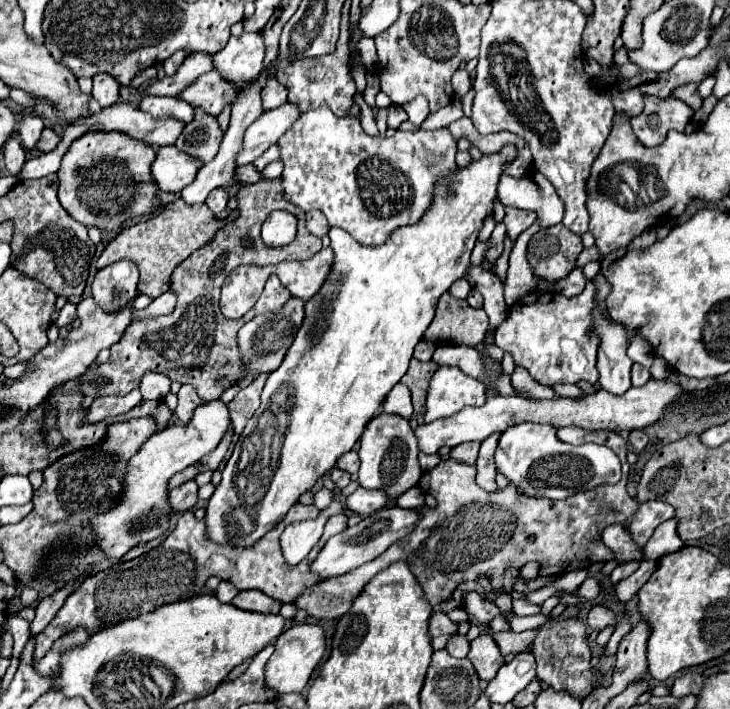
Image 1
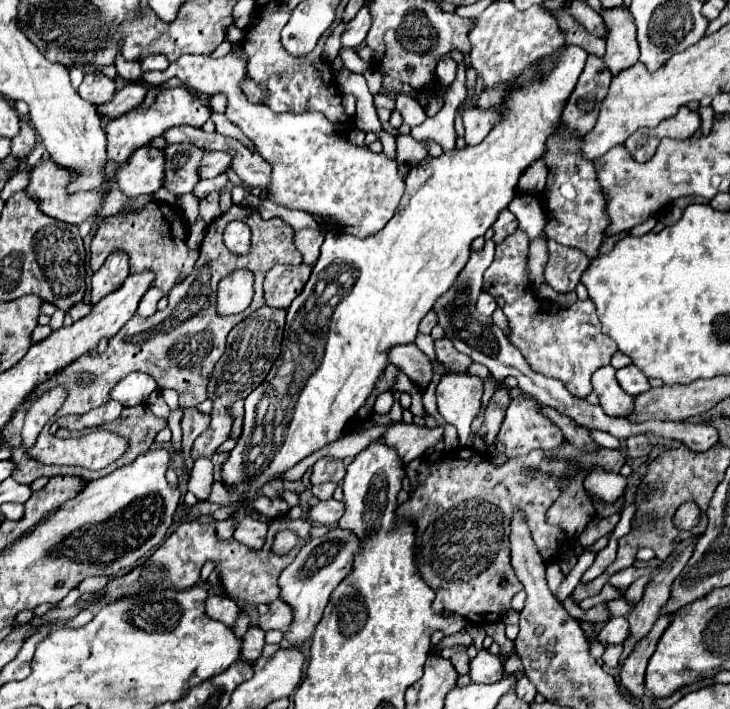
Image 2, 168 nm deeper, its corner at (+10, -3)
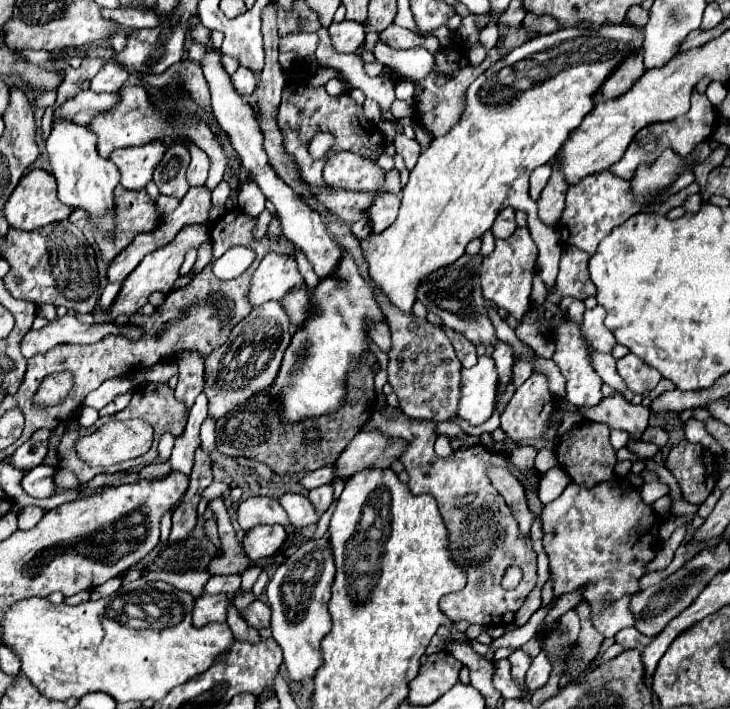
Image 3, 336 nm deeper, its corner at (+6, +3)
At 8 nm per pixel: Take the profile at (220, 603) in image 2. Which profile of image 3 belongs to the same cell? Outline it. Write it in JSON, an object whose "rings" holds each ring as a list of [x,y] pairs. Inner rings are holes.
{"rings":[[[207,594],[197,598],[193,610],[193,626],[201,628],[211,622],[225,622],[227,606],[229,606],[229,596],[225,594],[215,594],[215,596]]]}

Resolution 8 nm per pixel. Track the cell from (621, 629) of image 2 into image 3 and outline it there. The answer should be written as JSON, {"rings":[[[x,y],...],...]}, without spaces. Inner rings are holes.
{"rings":[[[625,628],[625,630],[621,630],[617,636],[615,636],[615,640],[625,648],[625,650],[635,650],[635,648],[645,648],[651,640],[647,638],[647,636],[641,636],[641,632],[637,632],[635,628]]]}

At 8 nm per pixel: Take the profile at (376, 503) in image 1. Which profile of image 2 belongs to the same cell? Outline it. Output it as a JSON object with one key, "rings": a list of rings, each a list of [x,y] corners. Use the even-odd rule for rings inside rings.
{"rings":[[[329,498],[329,500],[319,502],[319,504],[313,506],[311,512],[309,512],[309,516],[311,516],[315,522],[325,524],[325,526],[337,524],[343,514],[345,514],[345,506],[343,506],[343,502],[337,502],[335,498]]]}

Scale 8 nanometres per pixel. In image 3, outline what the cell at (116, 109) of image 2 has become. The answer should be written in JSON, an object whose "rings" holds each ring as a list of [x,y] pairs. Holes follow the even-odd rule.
{"rings":[[[79,92],[75,98],[63,102],[53,110],[53,122],[69,120],[73,124],[87,124],[99,112],[113,108],[117,94],[97,94],[97,92]]]}

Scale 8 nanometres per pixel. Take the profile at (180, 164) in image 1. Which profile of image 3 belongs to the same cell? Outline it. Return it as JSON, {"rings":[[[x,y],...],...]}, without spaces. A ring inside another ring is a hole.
{"rings":[[[149,142],[137,148],[121,148],[111,152],[109,160],[121,172],[121,186],[127,190],[145,188],[151,180],[153,170],[161,162],[165,146],[161,142]]]}

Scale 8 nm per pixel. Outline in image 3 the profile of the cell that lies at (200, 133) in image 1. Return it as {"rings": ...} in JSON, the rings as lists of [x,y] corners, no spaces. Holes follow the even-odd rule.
{"rings":[[[181,144],[169,148],[159,162],[159,166],[153,172],[153,182],[157,184],[159,192],[165,196],[183,198],[189,190],[189,184],[185,180],[185,168],[189,166],[189,150]]]}

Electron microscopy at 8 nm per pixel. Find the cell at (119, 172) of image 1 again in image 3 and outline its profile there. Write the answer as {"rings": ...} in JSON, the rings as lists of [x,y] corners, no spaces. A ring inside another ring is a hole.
{"rings":[[[33,168],[21,180],[23,182],[17,184],[17,188],[13,190],[13,194],[9,196],[9,200],[3,208],[3,216],[11,228],[35,230],[35,228],[41,228],[41,226],[47,226],[53,222],[61,222],[71,214],[71,208],[57,200],[57,182],[53,180],[53,174]]]}

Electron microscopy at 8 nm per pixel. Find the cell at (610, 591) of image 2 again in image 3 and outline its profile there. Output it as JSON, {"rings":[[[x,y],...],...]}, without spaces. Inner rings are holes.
{"rings":[[[579,604],[579,606],[575,606],[575,610],[577,610],[577,616],[581,620],[581,632],[579,632],[579,638],[575,642],[575,656],[579,662],[589,664],[597,658],[599,648],[601,648],[605,638],[593,628],[593,624],[589,620],[589,604]]]}

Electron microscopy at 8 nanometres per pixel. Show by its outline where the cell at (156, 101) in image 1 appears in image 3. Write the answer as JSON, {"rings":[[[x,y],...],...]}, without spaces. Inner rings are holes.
{"rings":[[[249,180],[241,184],[239,206],[251,218],[257,218],[265,210],[265,196],[261,196],[261,190],[257,188],[257,184],[253,184]]]}

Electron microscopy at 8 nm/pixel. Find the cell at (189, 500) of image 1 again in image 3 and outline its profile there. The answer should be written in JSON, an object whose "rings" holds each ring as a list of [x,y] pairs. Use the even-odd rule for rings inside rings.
{"rings":[[[183,352],[177,360],[179,384],[175,388],[175,398],[185,400],[187,408],[193,406],[195,398],[203,392],[203,358],[197,352]]]}

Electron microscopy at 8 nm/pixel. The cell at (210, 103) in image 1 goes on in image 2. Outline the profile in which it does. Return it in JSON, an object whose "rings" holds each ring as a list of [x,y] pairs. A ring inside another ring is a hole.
{"rings":[[[179,86],[179,88],[171,88],[171,90],[163,90],[157,94],[155,102],[151,108],[147,110],[141,110],[141,108],[135,108],[127,114],[123,114],[121,118],[117,120],[111,120],[107,126],[105,126],[105,132],[107,132],[107,156],[111,162],[125,162],[131,154],[131,150],[147,144],[151,138],[155,136],[161,136],[165,130],[169,130],[171,126],[179,126],[179,124],[189,124],[189,126],[195,126],[195,128],[201,128],[211,116],[211,108],[201,104],[199,96],[193,94],[189,88],[185,86]]]}

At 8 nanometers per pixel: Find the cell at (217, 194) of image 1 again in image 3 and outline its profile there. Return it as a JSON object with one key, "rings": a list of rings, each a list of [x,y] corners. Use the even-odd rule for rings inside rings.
{"rings":[[[221,182],[221,184],[211,192],[211,202],[213,202],[213,206],[223,206],[223,204],[227,202],[227,198],[229,198],[229,192],[231,192],[229,184],[227,184],[227,182]]]}

